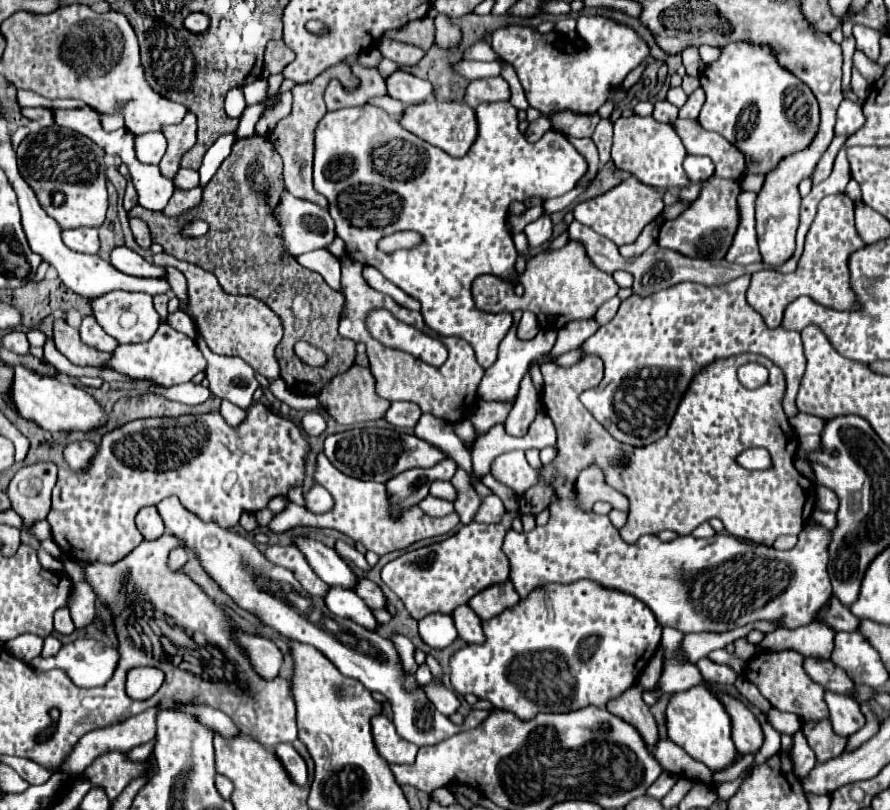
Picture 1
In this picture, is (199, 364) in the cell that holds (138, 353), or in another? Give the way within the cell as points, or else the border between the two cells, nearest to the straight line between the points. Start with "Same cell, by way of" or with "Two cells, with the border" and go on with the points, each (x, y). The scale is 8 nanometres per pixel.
Same cell, by way of (151, 356)

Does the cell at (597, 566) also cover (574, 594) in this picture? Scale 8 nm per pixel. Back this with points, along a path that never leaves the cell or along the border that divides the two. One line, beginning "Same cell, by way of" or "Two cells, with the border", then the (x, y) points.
Two cells, with the border (535, 590), (548, 584), (570, 585), (578, 580), (591, 580), (591, 582), (596, 582), (596, 584), (610, 590), (622, 591), (626, 594)

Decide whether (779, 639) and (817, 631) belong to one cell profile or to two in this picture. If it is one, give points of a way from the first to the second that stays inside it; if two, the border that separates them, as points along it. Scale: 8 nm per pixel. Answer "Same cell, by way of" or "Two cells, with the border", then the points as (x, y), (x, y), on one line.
Same cell, by way of (799, 634)

